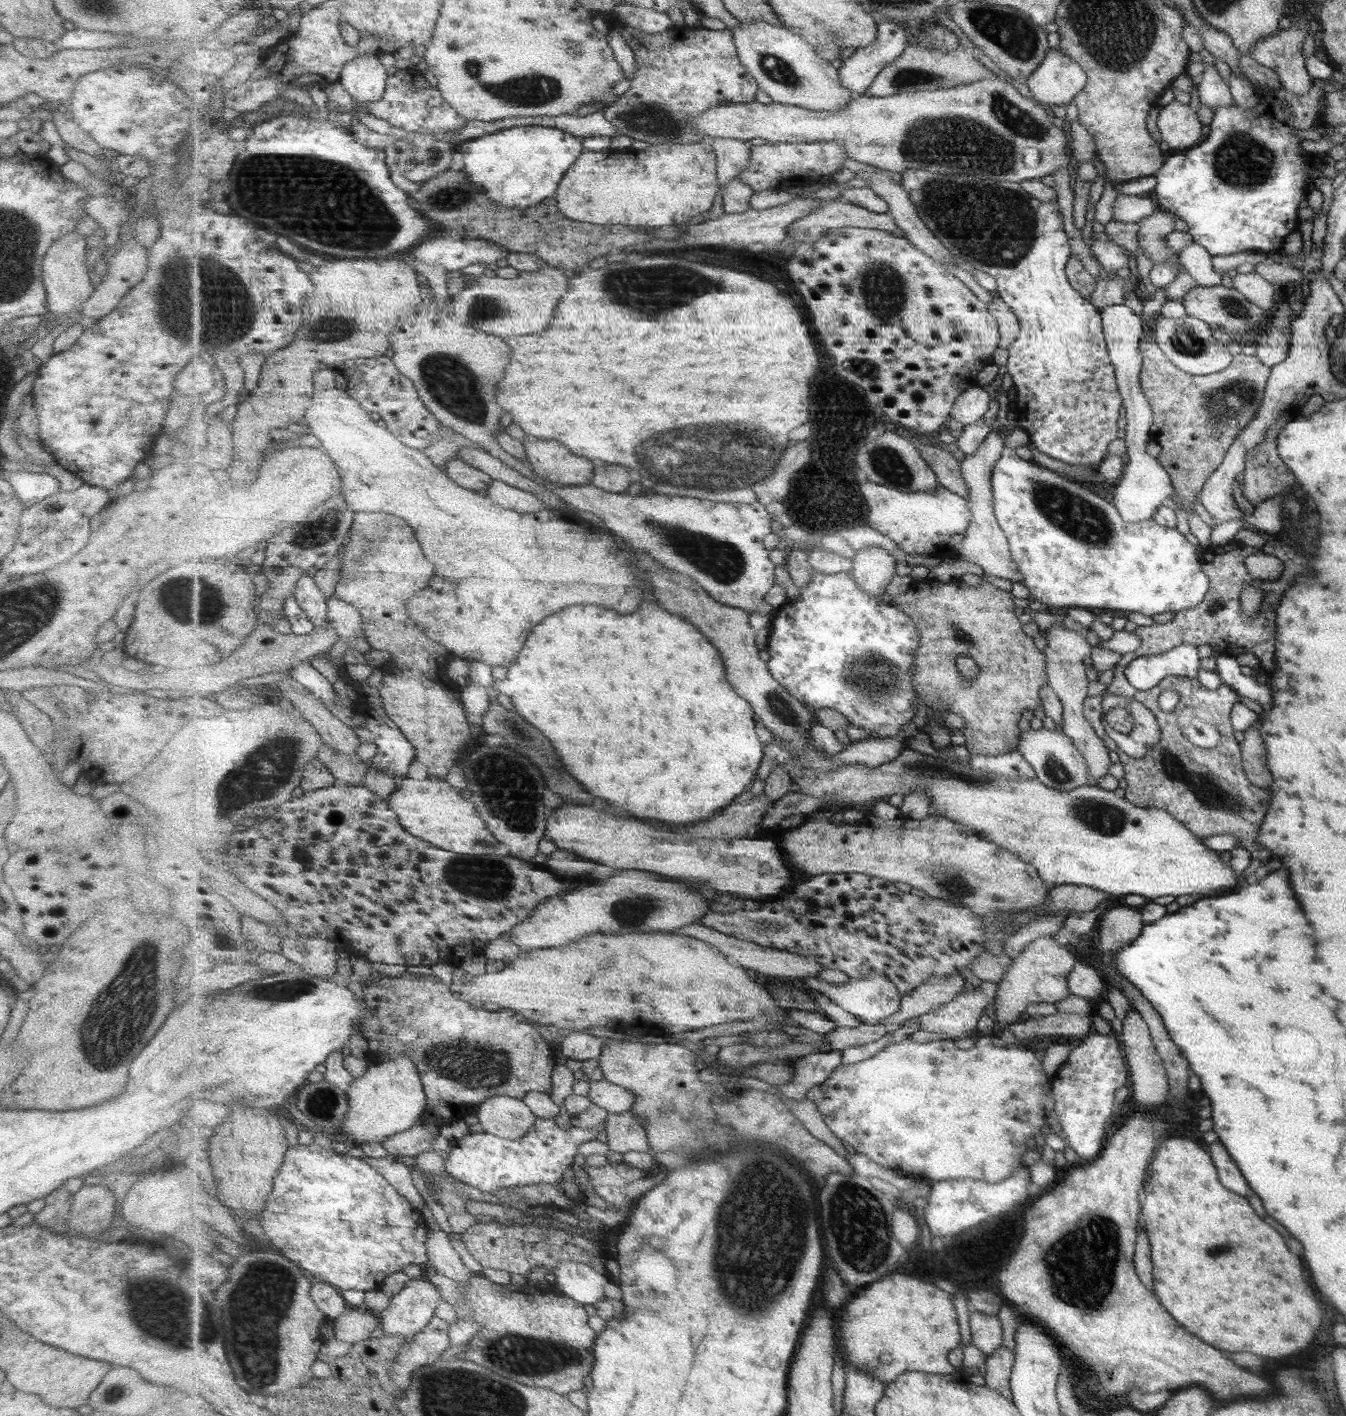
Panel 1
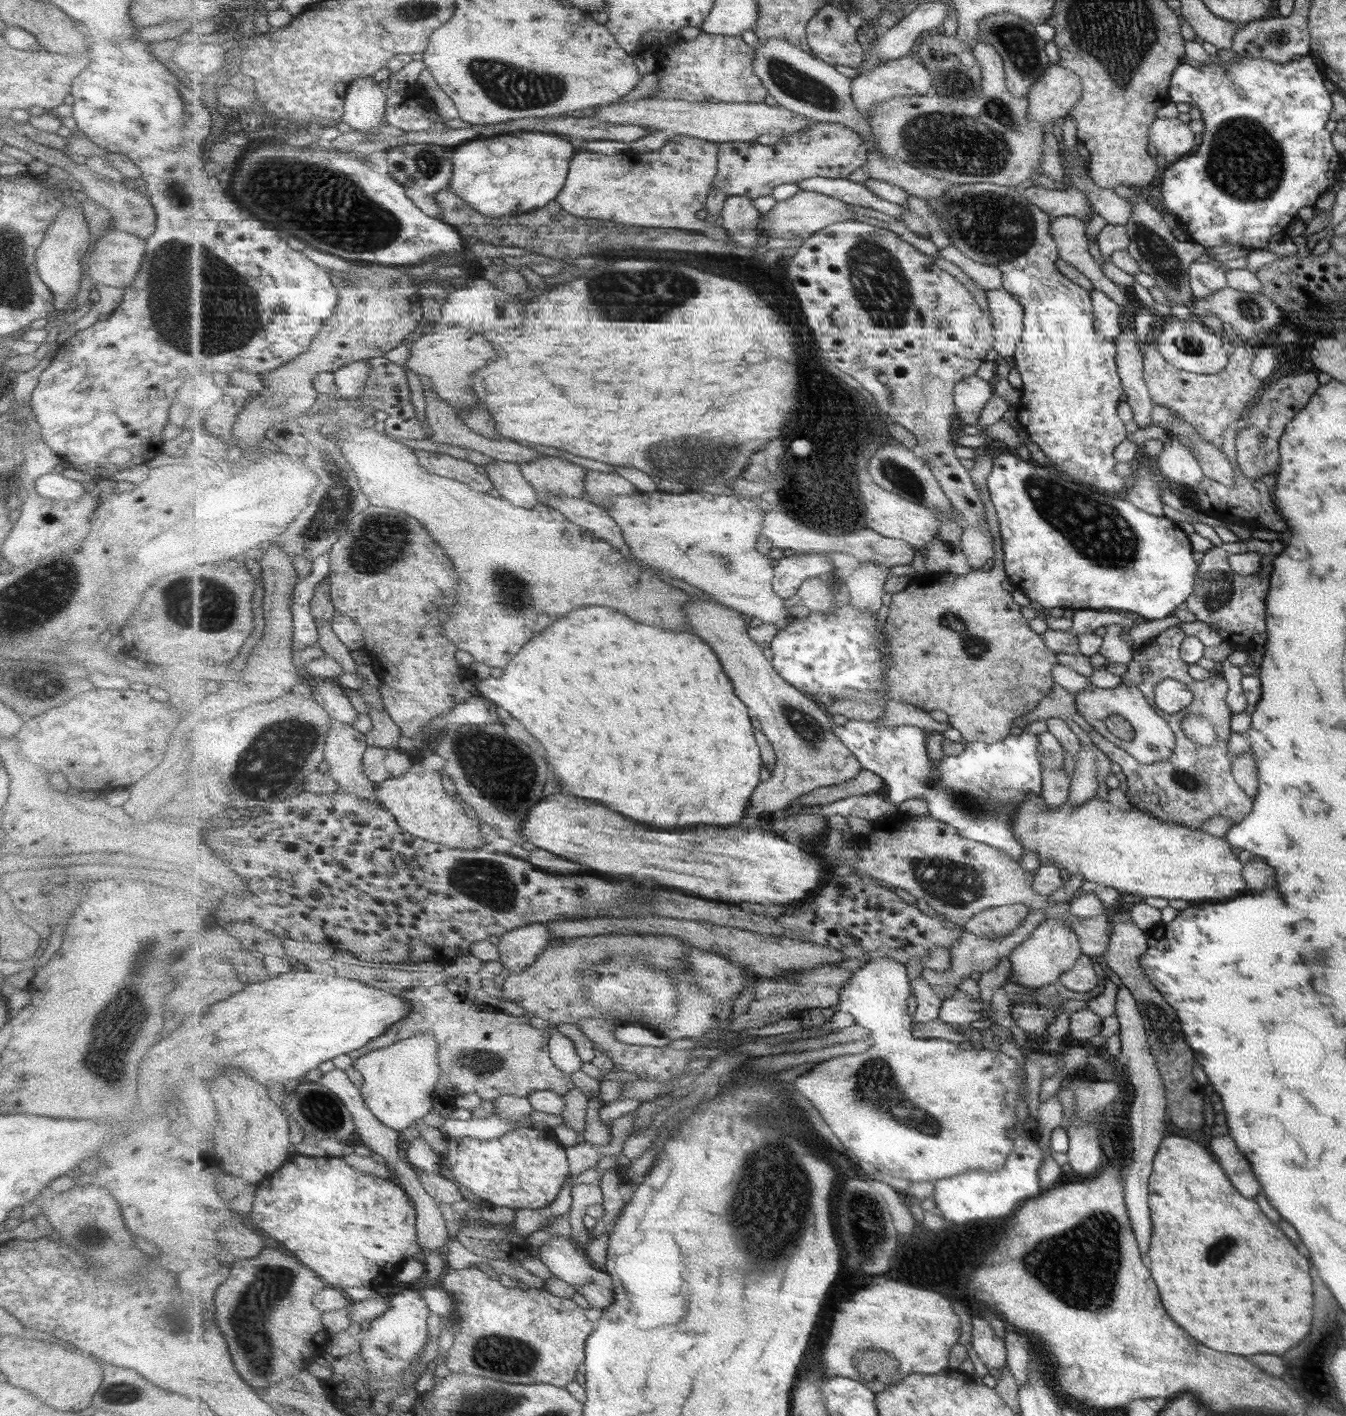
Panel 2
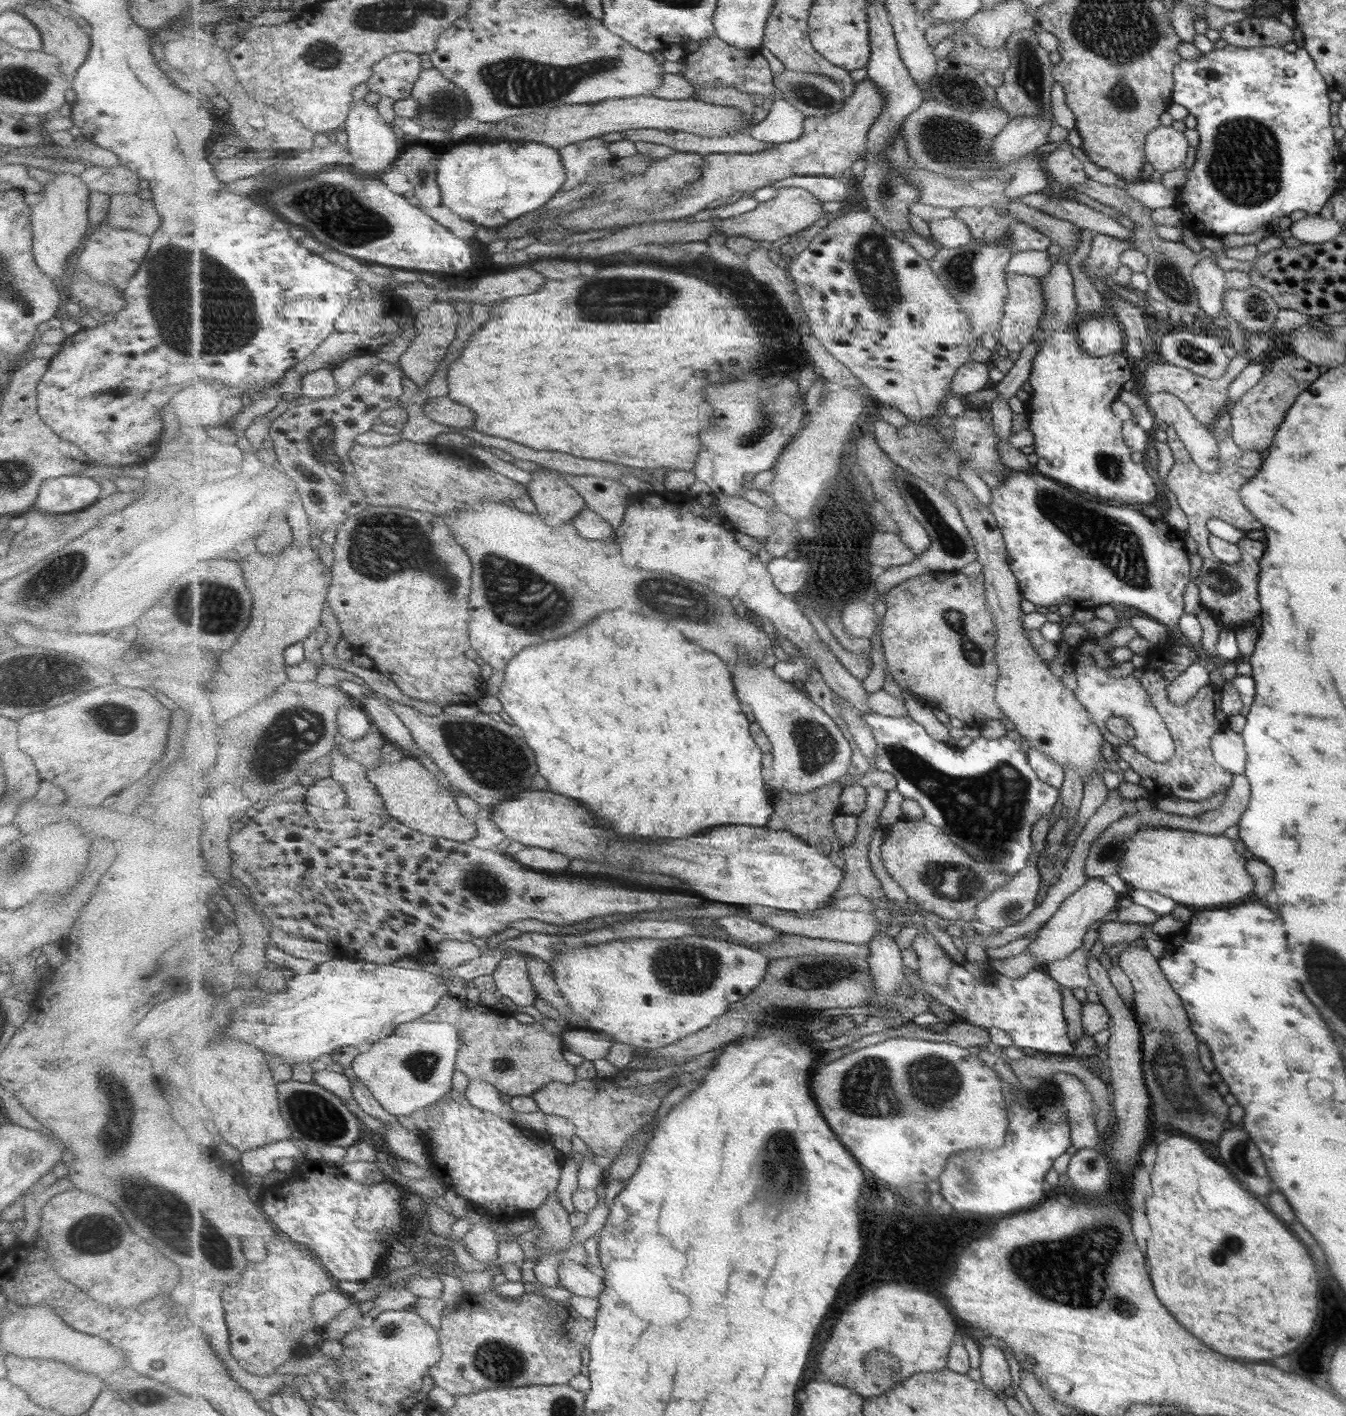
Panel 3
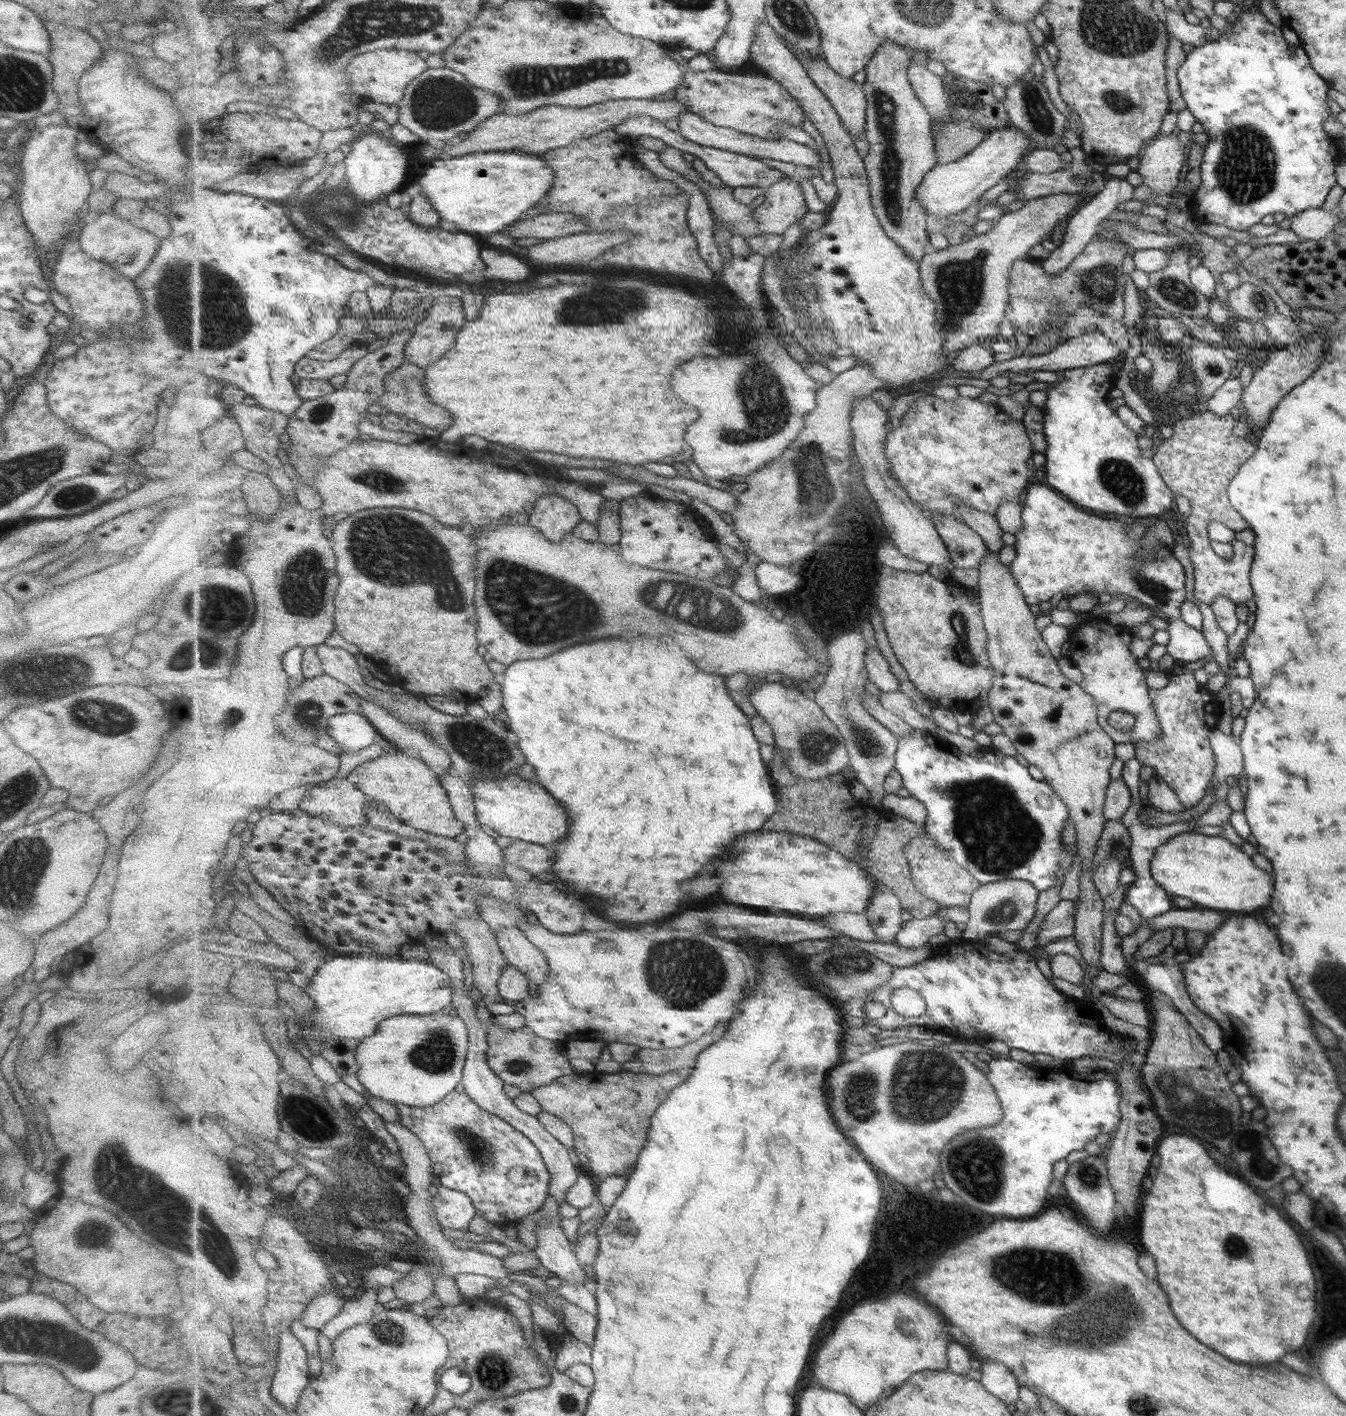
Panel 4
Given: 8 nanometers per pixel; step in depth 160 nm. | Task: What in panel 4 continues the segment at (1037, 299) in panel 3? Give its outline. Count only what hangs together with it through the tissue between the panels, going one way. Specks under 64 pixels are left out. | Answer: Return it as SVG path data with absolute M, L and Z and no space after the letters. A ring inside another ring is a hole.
M1093 237L1089 244L1070 262L1070 265L1057 274L1046 274L1038 261L1019 259L1009 269L1007 287L1008 303L1004 316L1009 320L1013 330L1033 337L1044 333L1049 327L1050 310L1055 309L1058 316L1058 328L1080 304L1109 316L1113 320L1121 320L1123 316L1123 274L1121 262L1131 248L1115 239Z

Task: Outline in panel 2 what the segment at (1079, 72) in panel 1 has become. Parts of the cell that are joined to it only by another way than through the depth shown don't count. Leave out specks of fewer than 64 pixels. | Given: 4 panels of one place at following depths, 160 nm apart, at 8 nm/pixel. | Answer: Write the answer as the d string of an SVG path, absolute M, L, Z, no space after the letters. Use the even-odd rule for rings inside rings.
M1050 62L1042 75L1028 88L1025 97L1028 100L1028 121L1045 124L1056 118L1064 118L1082 96L1082 82L1069 69Z

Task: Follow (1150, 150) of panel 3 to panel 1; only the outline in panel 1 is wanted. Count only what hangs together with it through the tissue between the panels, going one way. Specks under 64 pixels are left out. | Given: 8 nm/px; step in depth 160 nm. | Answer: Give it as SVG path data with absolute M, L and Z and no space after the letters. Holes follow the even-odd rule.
M1173 100L1163 105L1157 116L1156 126L1161 141L1169 146L1169 152L1197 146L1201 136L1201 121L1189 105Z

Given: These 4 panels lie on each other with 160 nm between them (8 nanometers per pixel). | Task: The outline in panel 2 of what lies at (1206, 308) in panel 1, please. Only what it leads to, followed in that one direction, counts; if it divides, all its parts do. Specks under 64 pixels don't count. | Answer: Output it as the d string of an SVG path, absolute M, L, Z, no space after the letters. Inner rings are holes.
M1227 286L1216 290L1212 295L1198 299L1193 298L1191 319L1201 321L1208 312L1212 312L1223 324L1232 326L1235 334L1247 339L1271 330L1283 315L1275 304L1261 293L1249 294Z

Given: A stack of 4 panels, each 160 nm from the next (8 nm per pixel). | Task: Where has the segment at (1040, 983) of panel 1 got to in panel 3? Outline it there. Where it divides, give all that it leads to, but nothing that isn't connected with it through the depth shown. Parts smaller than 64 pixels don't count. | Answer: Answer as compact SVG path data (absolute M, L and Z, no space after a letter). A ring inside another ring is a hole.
M1100 877L1088 878L1085 885L1059 905L1051 918L1038 929L1035 938L1026 946L1025 951L1031 952L1035 958L1032 968L1045 969L1049 963L1071 955L1071 952L1081 946L1081 940L1083 940L1088 926L1101 920L1108 912L1115 910L1115 904L1117 904L1117 896L1111 891L1111 887L1105 885Z

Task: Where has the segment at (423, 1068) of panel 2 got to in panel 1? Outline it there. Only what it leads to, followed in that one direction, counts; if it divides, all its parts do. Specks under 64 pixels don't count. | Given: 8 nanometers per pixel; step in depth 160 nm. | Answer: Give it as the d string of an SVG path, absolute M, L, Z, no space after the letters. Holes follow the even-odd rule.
M406 1054L389 1062L372 1063L368 1071L347 1091L349 1112L338 1132L339 1138L349 1136L356 1146L378 1142L382 1144L399 1133L411 1130L426 1115L428 1100L418 1067Z

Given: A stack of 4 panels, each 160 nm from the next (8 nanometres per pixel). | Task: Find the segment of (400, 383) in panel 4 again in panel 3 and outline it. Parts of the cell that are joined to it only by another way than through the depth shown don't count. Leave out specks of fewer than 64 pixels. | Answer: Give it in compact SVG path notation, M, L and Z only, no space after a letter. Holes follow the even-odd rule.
M449 396L433 397L428 399L425 412L435 422L456 429L473 429L475 426L475 412L463 404L455 404Z

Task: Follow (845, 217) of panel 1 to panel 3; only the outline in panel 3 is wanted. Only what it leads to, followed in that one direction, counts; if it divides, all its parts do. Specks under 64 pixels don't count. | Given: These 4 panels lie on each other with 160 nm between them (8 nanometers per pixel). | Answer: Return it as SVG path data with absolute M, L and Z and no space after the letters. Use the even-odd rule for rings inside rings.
M789 187L780 189L773 200L759 203L752 211L723 219L719 225L716 225L716 228L723 231L726 237L745 235L747 238L775 245L779 238L797 234L797 232L813 226L825 214L827 212L825 212L820 198L803 188Z

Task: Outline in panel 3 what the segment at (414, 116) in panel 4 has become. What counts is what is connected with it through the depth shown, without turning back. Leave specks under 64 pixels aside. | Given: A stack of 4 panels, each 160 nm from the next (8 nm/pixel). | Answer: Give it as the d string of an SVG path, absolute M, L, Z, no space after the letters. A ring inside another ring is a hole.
M434 66L423 70L419 75L417 82L414 84L412 96L419 103L419 115L415 119L425 128L435 128L435 130L451 129L459 120L470 117L471 107L464 90L453 84L448 78L445 78Z

